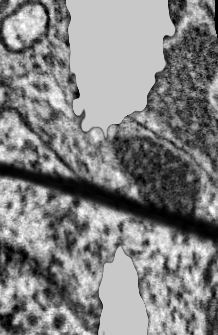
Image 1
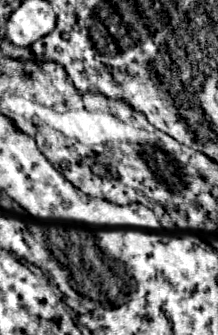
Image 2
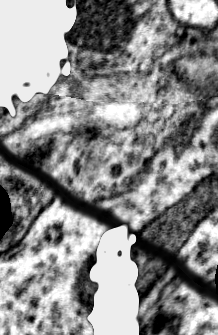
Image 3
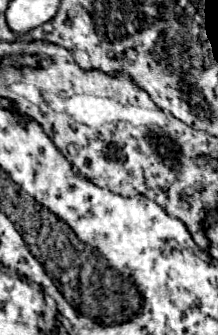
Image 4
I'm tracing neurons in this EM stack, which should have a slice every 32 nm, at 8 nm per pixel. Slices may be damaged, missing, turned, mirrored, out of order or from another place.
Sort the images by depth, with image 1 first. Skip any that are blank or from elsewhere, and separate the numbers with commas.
1, 2, 4, 3

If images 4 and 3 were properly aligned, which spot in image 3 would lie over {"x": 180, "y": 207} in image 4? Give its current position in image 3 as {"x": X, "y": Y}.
{"x": 38, "y": 200}

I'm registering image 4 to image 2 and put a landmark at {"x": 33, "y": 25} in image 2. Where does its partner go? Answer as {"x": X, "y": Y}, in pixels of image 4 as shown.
{"x": 32, "y": 15}

